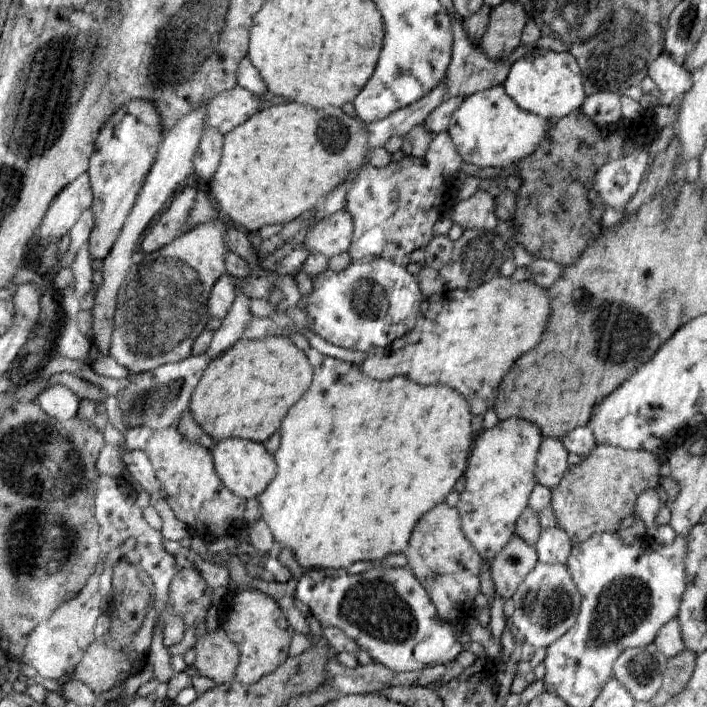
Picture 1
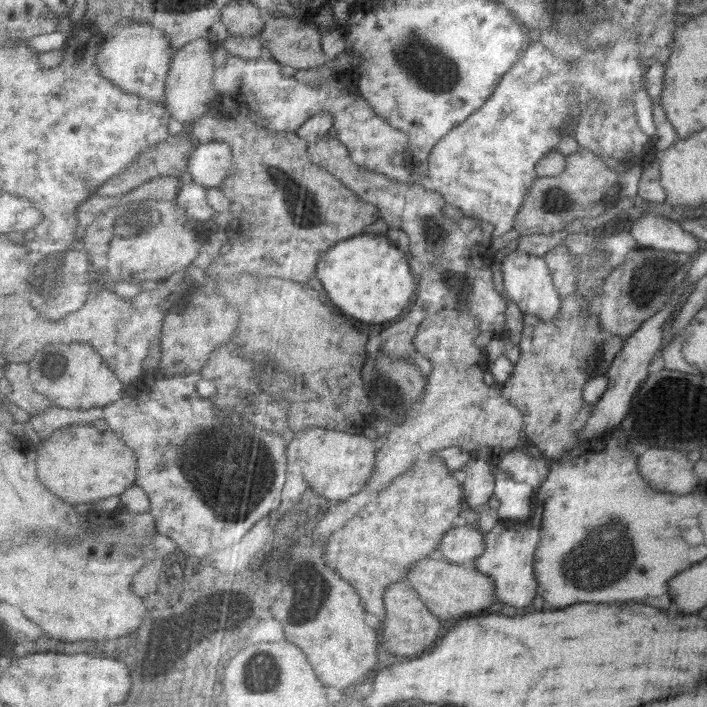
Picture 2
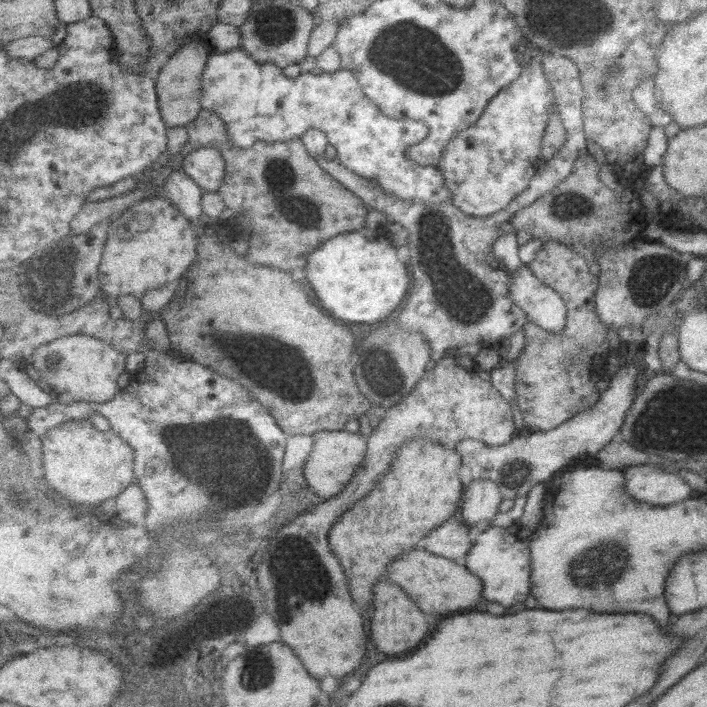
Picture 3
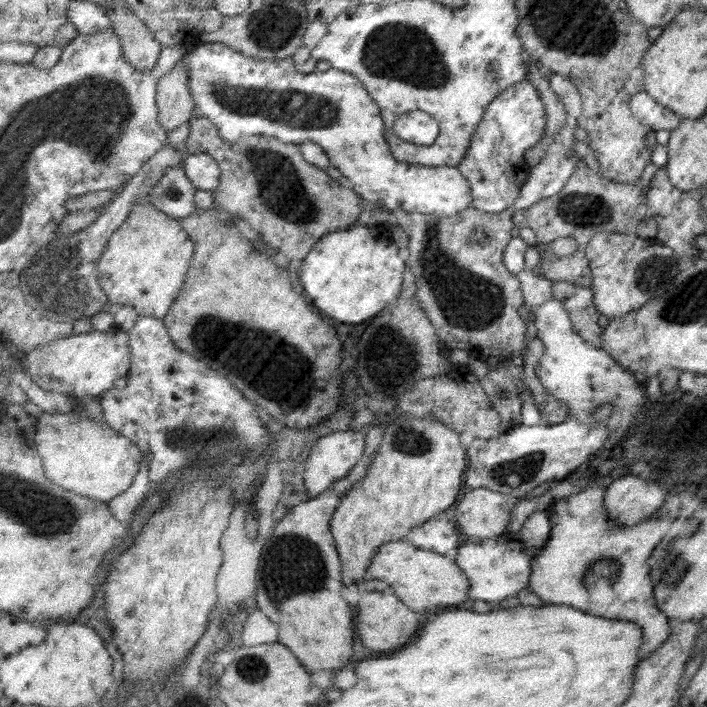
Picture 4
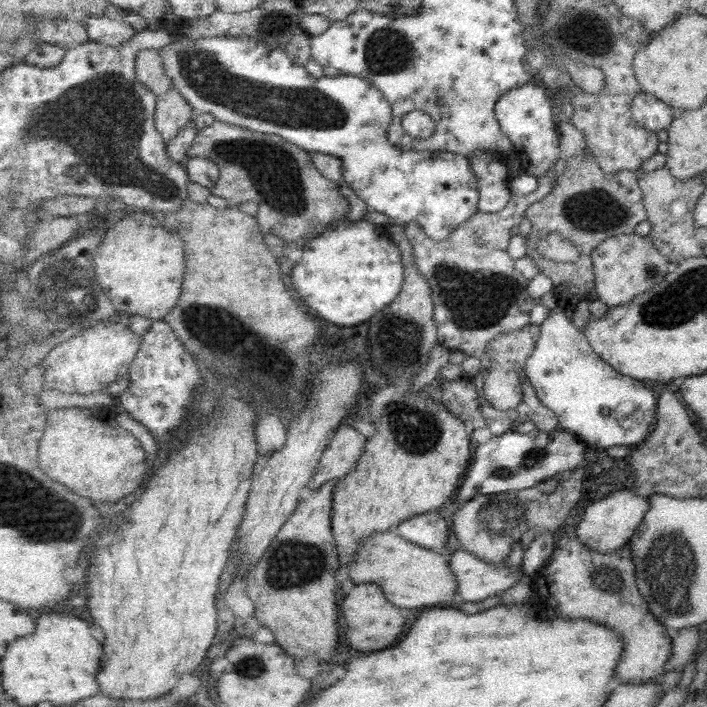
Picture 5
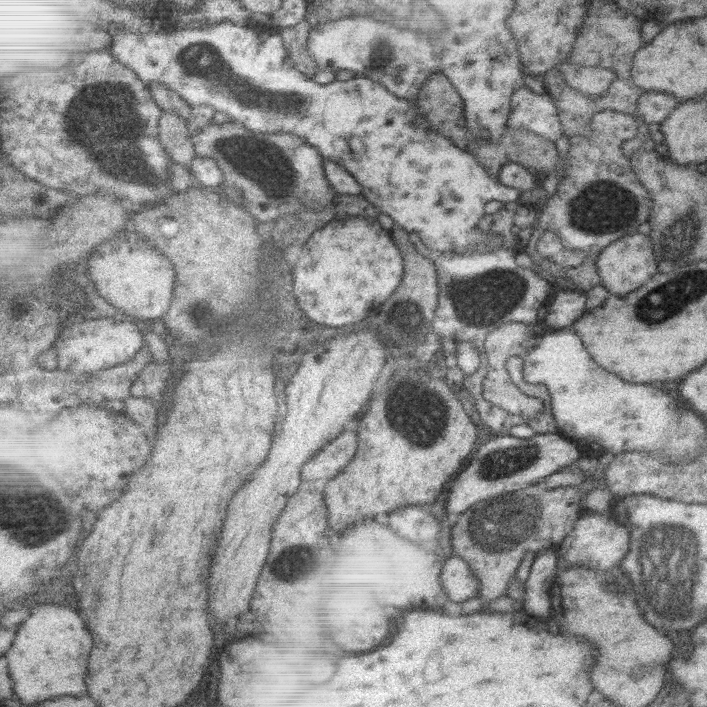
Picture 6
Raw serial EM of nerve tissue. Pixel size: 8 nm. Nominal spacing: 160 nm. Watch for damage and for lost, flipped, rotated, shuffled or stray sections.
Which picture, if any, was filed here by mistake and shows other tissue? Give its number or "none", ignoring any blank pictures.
1

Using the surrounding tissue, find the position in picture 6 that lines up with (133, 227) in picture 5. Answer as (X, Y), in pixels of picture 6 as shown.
(133, 227)

